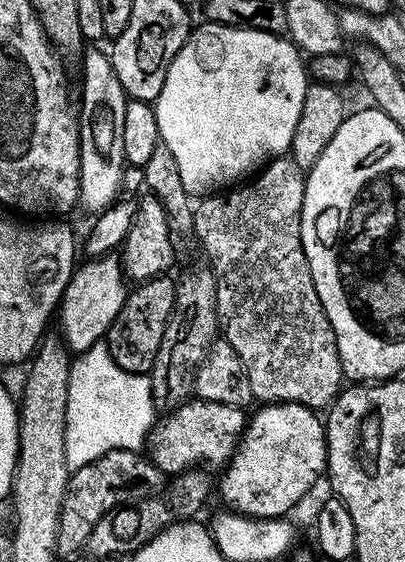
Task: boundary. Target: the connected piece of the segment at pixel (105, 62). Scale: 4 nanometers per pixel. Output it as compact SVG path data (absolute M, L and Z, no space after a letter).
M88 48L81 59L81 107L77 111L80 204L92 213L100 213L116 202L122 173L127 166L122 132L125 131L125 107L129 98L113 70L110 56L97 49Z

